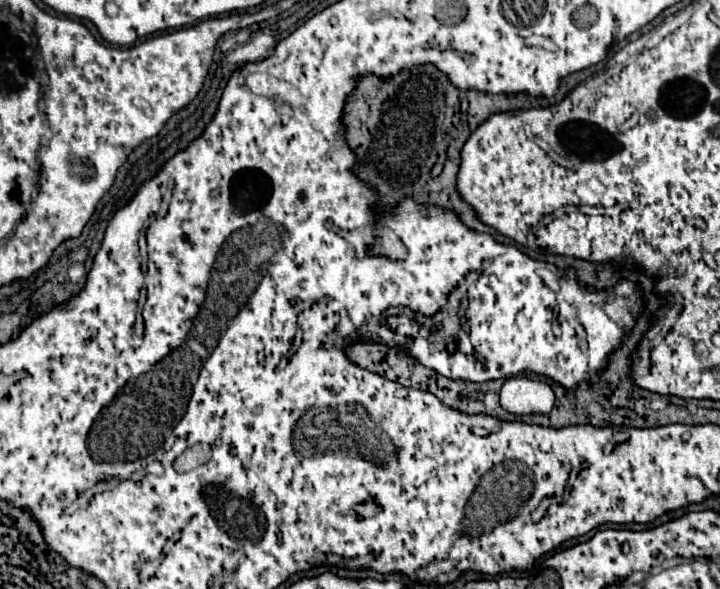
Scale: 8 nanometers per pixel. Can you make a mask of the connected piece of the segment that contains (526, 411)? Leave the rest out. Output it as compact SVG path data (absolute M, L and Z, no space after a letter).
M512 377L502 385L500 405L512 415L546 415L552 411L554 393L542 381Z

